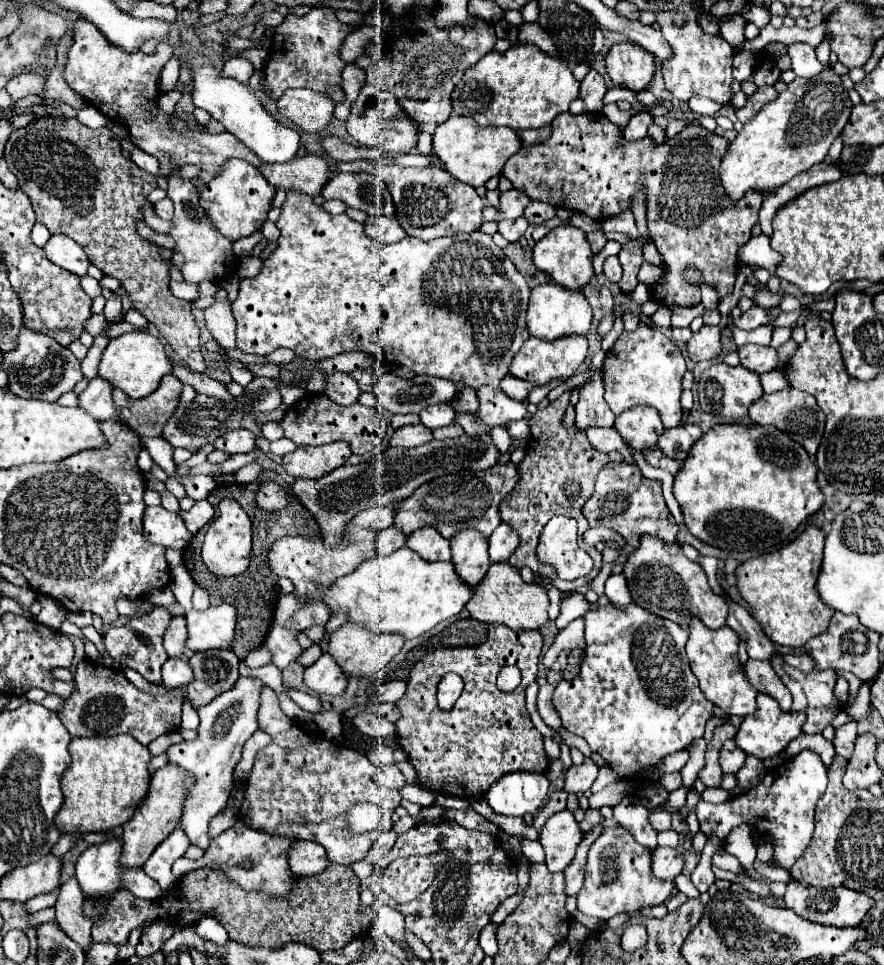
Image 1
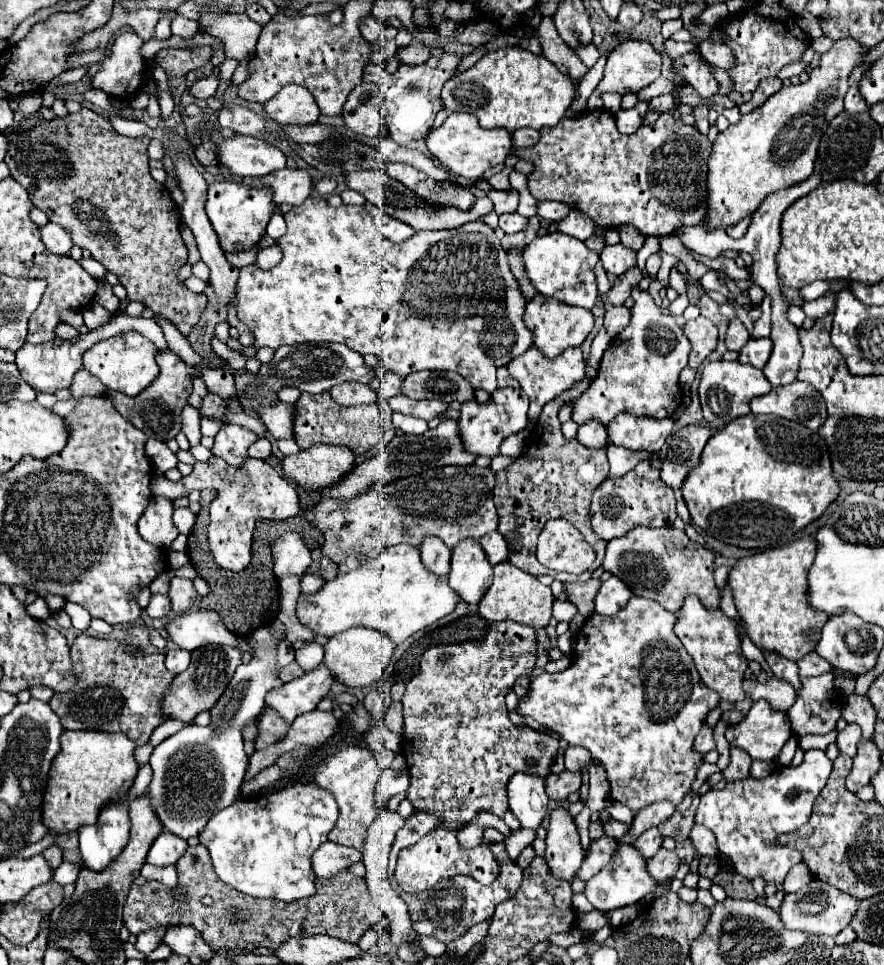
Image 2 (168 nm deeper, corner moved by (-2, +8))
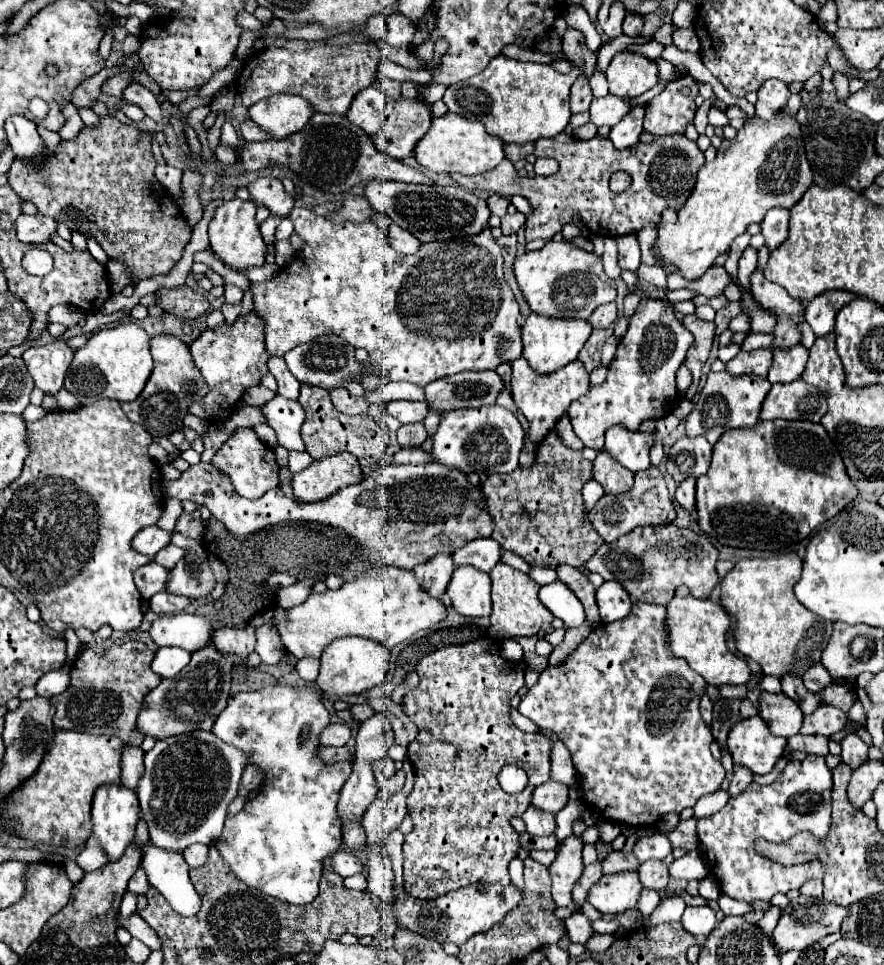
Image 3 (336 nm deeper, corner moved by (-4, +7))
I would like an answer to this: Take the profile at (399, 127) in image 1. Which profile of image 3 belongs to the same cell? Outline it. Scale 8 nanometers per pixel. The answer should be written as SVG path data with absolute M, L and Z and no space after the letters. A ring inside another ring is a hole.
M370 84L368 88L360 90L360 94L356 94L356 98L352 100L346 118L360 126L366 134L376 136L382 130L382 124L386 120L386 96L382 94L382 90L376 84Z

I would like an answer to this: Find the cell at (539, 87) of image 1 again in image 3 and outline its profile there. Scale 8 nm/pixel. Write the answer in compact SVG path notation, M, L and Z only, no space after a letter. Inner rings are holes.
M500 54L480 74L448 86L442 100L450 112L468 120L480 120L488 134L506 144L524 144L538 138L552 138L564 130L570 120L568 94L576 76L576 68L570 74L560 74L548 64L520 62Z

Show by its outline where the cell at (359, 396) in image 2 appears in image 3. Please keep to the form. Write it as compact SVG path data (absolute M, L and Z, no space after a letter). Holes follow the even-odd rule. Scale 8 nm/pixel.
M334 388L330 392L330 398L332 398L332 404L336 406L336 410L344 412L344 414L366 414L370 402L366 398L358 398L358 396L352 396L346 388Z

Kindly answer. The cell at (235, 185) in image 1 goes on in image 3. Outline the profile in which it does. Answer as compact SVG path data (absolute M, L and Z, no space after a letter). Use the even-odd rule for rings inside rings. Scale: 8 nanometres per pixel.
M232 198L228 202L222 202L210 220L208 234L210 234L210 248L226 266L242 270L248 266L264 264L266 244L260 234L260 224L256 222L256 206L250 200Z

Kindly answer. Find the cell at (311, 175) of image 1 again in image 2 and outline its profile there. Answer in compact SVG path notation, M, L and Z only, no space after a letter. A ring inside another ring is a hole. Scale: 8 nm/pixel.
M282 169L278 173L270 173L264 177L246 177L246 185L250 187L268 187L272 191L274 205L300 205L306 201L312 191L312 179L302 169Z

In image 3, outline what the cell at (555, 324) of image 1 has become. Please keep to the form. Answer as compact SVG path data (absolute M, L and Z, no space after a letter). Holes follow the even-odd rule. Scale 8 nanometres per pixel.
M530 314L522 326L522 340L524 340L524 358L528 364L542 374L554 372L568 362L578 358L584 342L588 340L592 326L586 320L570 320L570 318L542 318L538 314Z

